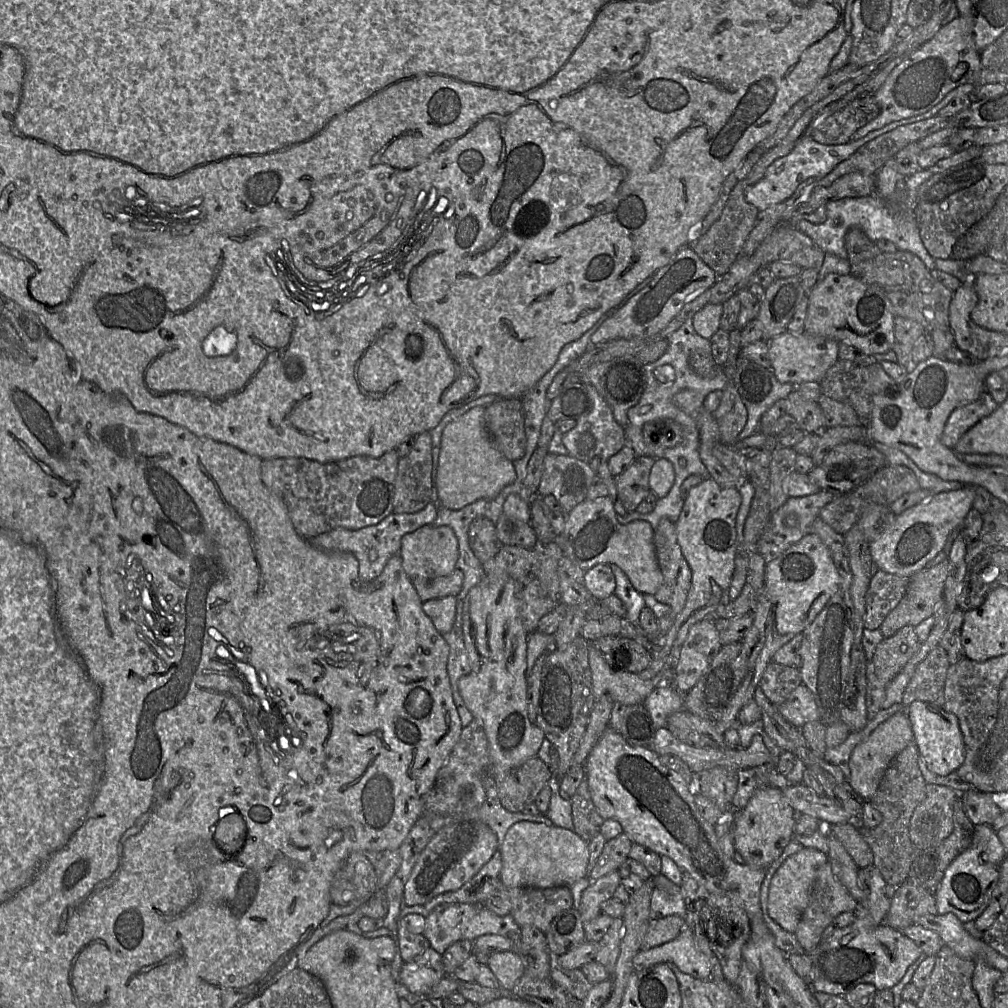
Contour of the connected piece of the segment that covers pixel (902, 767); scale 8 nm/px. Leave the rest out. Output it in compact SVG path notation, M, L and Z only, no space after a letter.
M914 742L908 744L890 762L875 794L869 800L881 813L882 821L873 828L858 825L860 834L873 855L873 865L879 870L889 887L897 887L908 876L914 846L909 838L909 820L915 807L925 798L925 781L919 771L919 752Z

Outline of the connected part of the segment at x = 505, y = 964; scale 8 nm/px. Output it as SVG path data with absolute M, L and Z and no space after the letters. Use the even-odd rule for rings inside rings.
M514 951L493 953L487 965L498 979L505 994L512 993L516 983L524 974L524 959Z

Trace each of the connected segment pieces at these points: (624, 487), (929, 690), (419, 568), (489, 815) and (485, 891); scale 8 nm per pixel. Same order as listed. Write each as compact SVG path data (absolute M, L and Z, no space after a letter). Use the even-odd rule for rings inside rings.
M650 456L635 457L626 471L615 476L617 498L628 513L636 512L637 506L649 494L649 475L656 460Z
M936 646L917 664L902 696L906 708L913 701L924 701L943 707L944 686L949 663L946 651Z
M425 525L402 537L399 555L409 578L434 579L448 576L456 568L459 555L458 540L453 529L449 526Z
M487 779L486 800L479 807L464 813L442 817L453 817L454 820L480 820L487 824L497 836L498 847L504 841L508 829L517 822L528 821L551 825L546 815L531 815L520 812L509 812L500 803L495 780Z
M499 851L484 864L471 880L458 890L438 895L431 901L416 906L406 906L400 913L400 917L409 914L419 914L424 918L437 907L449 903L463 903L483 905L483 902L499 891L506 891L506 887L500 880L502 858Z

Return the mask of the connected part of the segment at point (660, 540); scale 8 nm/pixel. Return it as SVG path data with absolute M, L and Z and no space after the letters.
M663 517L660 519L657 527L653 531L653 543L655 546L657 562L663 575L663 582L654 594L654 597L657 601L667 604L670 607L668 614L657 618L658 631L660 635L665 635L673 624L676 615L681 611L685 604L687 594L691 586L691 569L678 544L675 523L676 522L671 521L667 517Z

